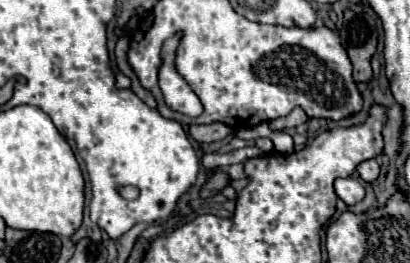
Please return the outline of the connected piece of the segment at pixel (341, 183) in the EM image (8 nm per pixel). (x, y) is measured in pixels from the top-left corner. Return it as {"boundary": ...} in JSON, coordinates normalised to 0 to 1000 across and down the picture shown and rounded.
{"boundary":[[[824,677],[815,692],[815,722],[820,722],[824,753],[834,753],[849,783],[878,768],[888,753],[888,738],[893,738],[888,707],[863,677]]]}

